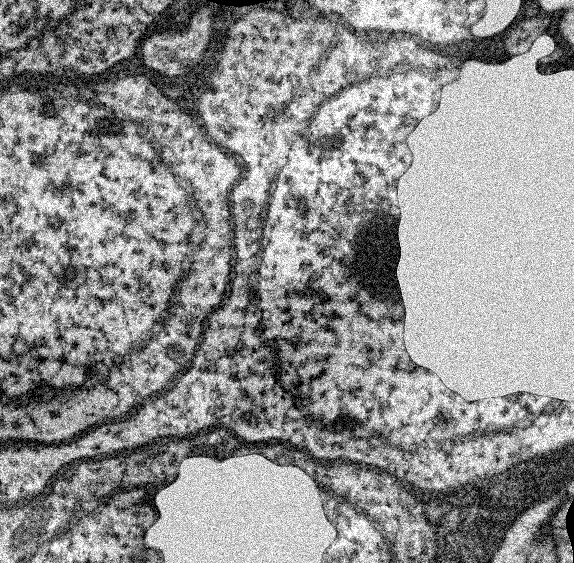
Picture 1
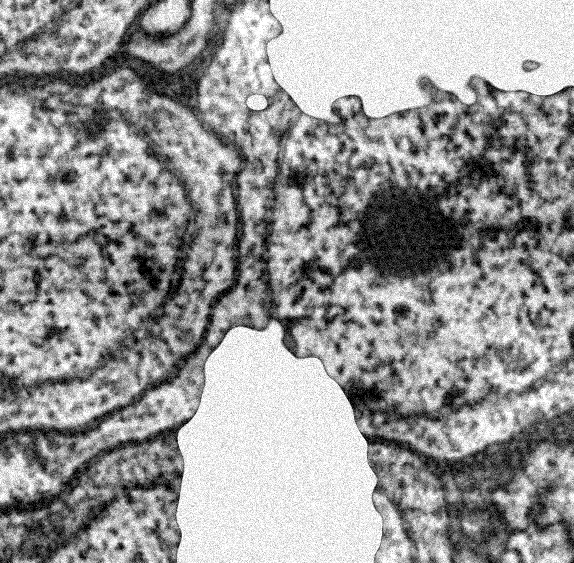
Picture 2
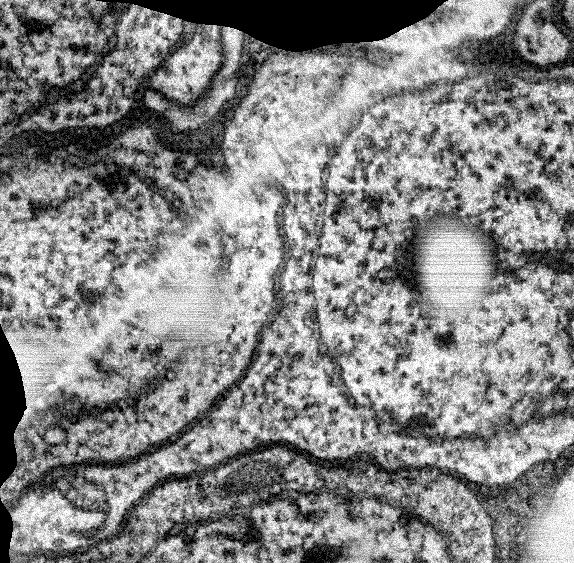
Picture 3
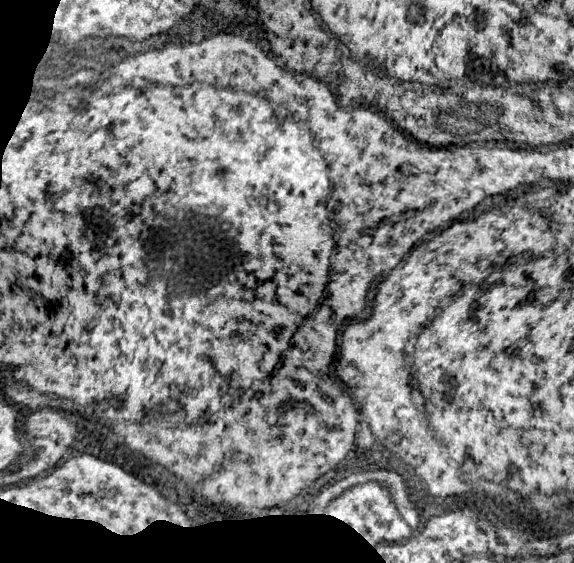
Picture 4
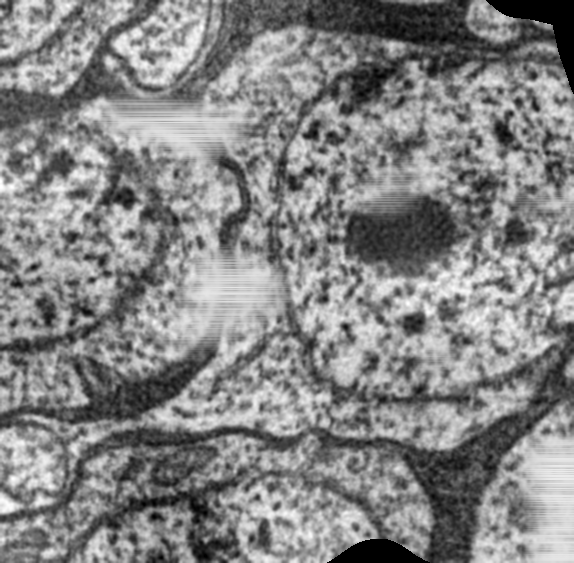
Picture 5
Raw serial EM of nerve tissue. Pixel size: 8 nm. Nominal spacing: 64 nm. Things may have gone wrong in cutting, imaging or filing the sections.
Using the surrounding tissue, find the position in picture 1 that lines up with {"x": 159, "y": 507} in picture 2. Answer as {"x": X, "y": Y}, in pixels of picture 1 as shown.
{"x": 139, "y": 519}

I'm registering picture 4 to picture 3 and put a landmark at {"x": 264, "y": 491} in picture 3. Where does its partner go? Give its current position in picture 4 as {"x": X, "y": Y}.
{"x": 448, "y": 102}

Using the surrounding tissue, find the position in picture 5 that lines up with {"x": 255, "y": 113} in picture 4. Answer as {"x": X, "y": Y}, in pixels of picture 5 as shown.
{"x": 402, "y": 389}

